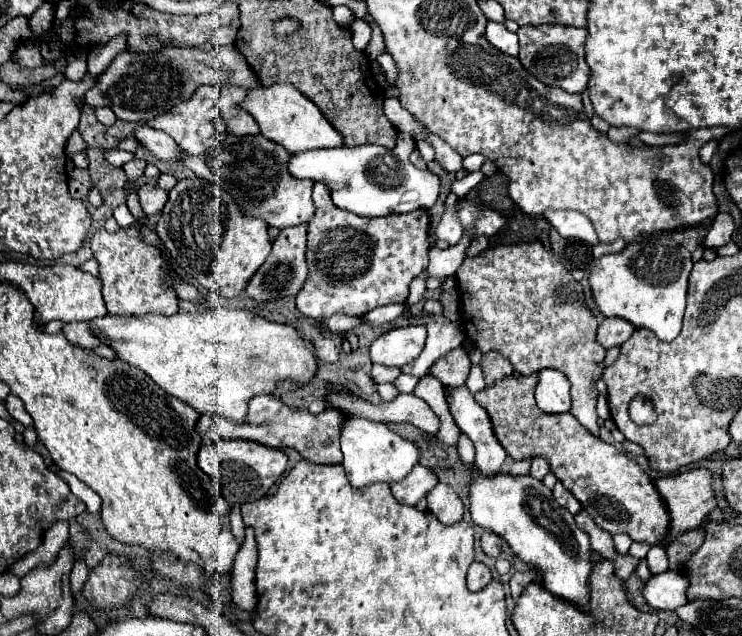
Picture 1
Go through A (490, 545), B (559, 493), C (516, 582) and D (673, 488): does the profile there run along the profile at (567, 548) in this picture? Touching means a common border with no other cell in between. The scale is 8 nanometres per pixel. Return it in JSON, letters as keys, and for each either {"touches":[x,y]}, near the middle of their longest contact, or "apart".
{"A":{"touches":[494,531]},"B":{"touches":[561,505]},"C":{"touches":[535,568]},"D":"apart"}

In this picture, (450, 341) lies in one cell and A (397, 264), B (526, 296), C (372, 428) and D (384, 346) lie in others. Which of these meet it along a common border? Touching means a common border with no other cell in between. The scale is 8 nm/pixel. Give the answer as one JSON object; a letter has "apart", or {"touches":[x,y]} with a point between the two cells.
{"A":"apart","B":{"touches":[464,332]},"C":"apart","D":{"touches":[420,352]}}

